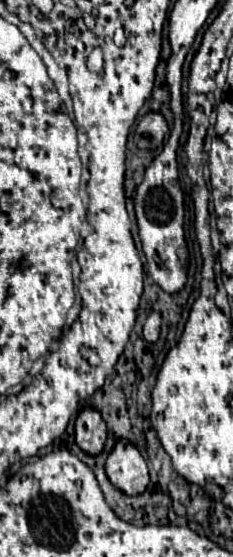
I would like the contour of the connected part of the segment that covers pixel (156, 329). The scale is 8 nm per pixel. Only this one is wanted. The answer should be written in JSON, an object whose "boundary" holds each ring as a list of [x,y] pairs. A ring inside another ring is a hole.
{"boundary":[[[158,313],[150,315],[148,321],[146,321],[146,325],[144,325],[144,339],[146,339],[146,343],[154,345],[154,343],[158,341],[158,337],[160,337],[160,327],[162,327],[160,315],[158,315]]]}

